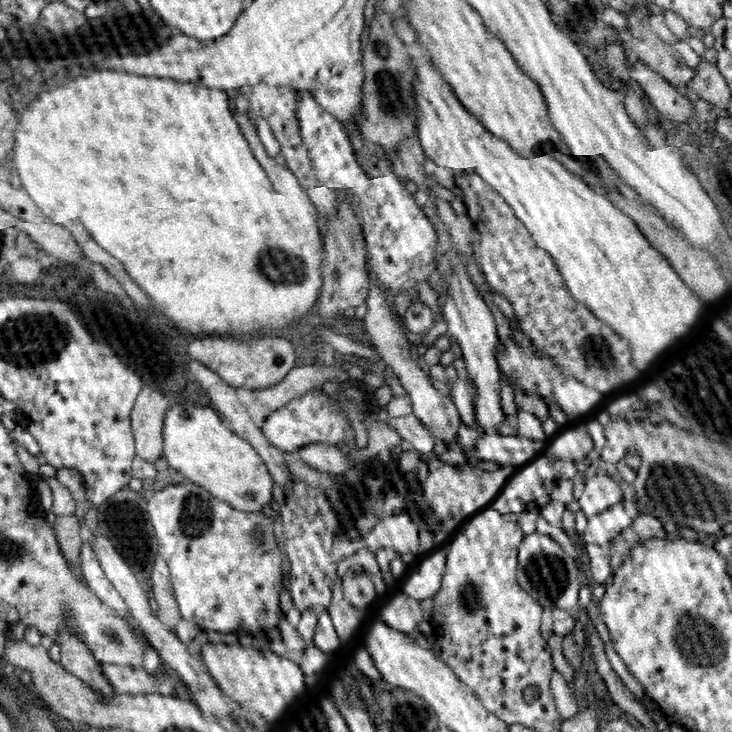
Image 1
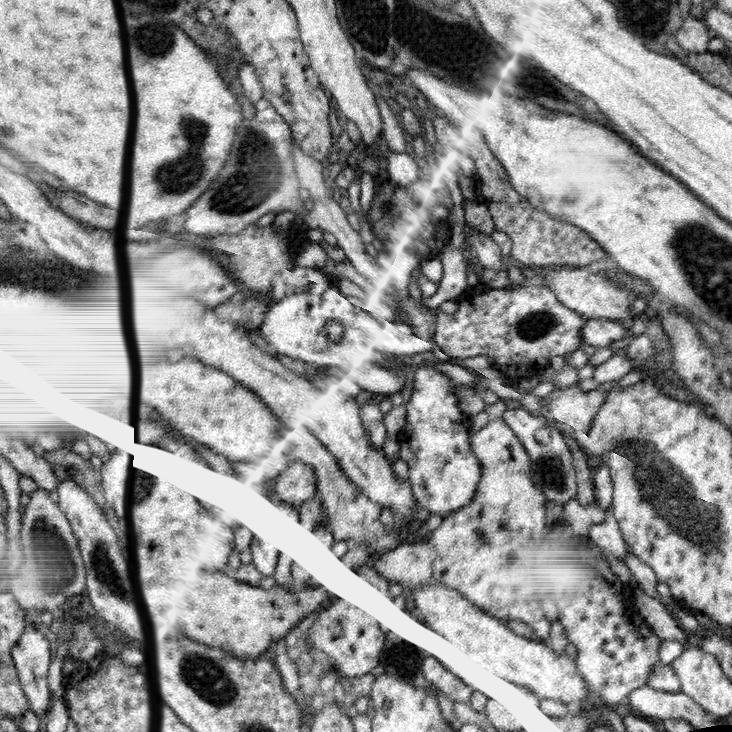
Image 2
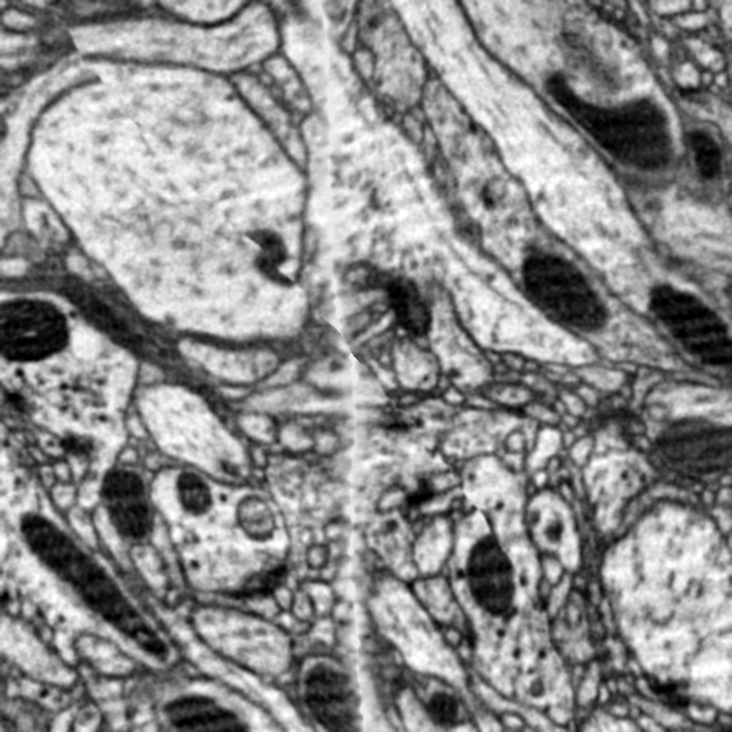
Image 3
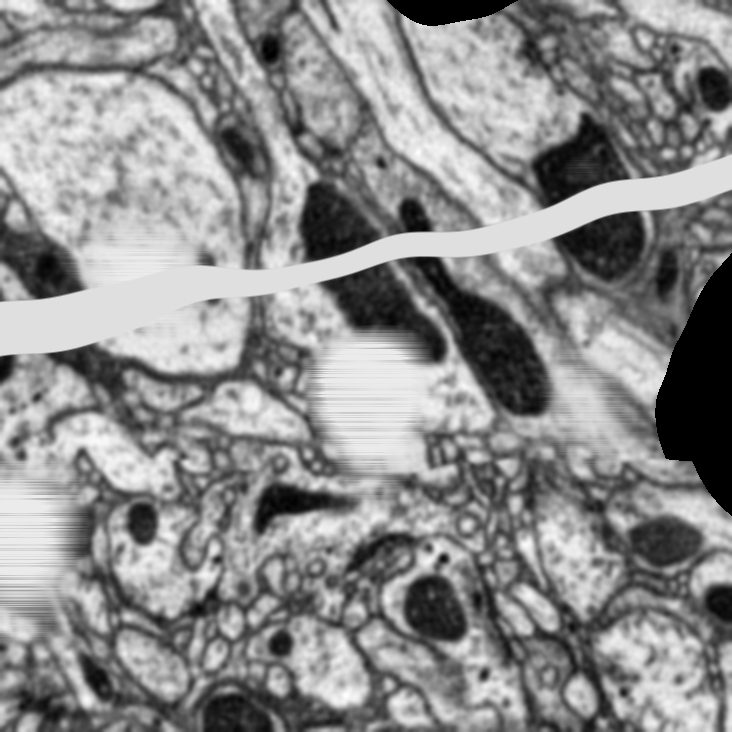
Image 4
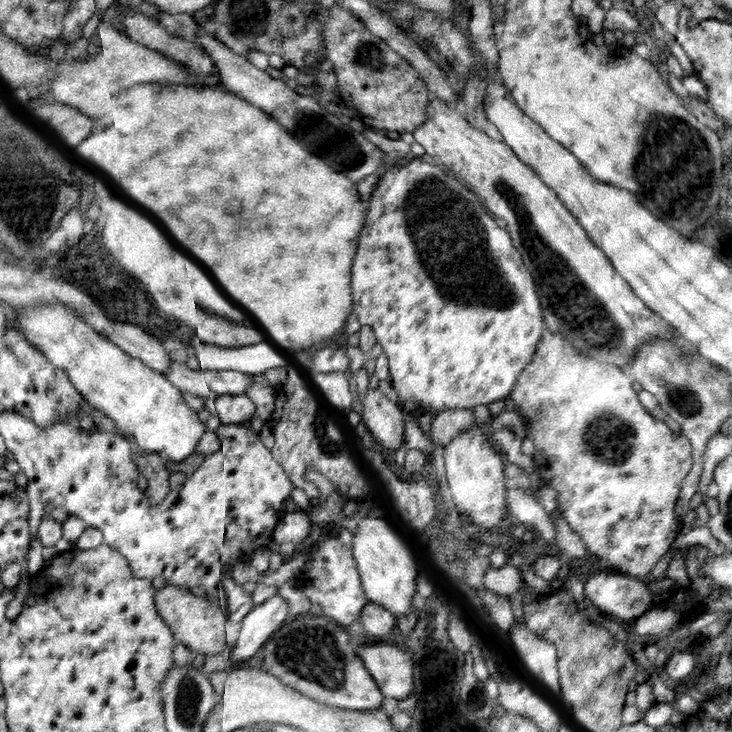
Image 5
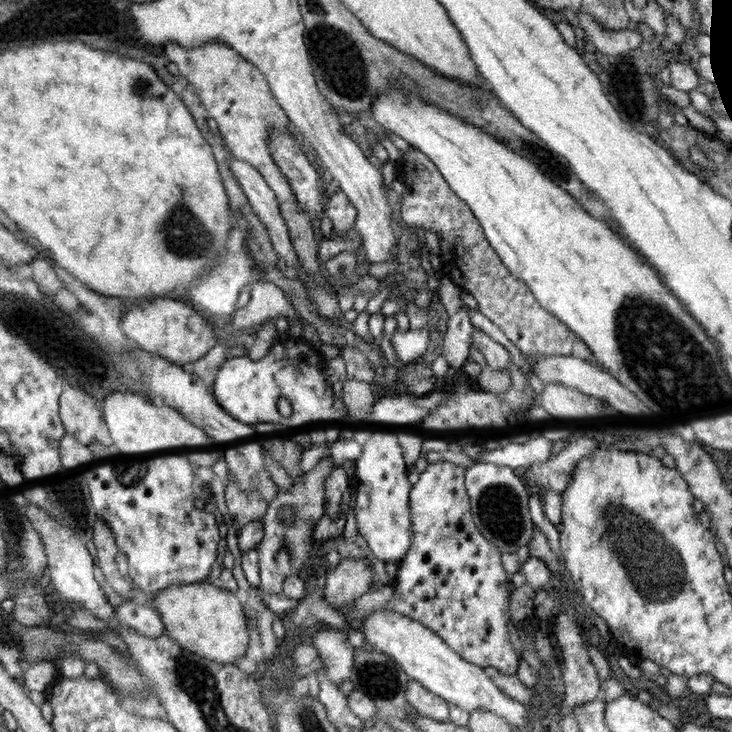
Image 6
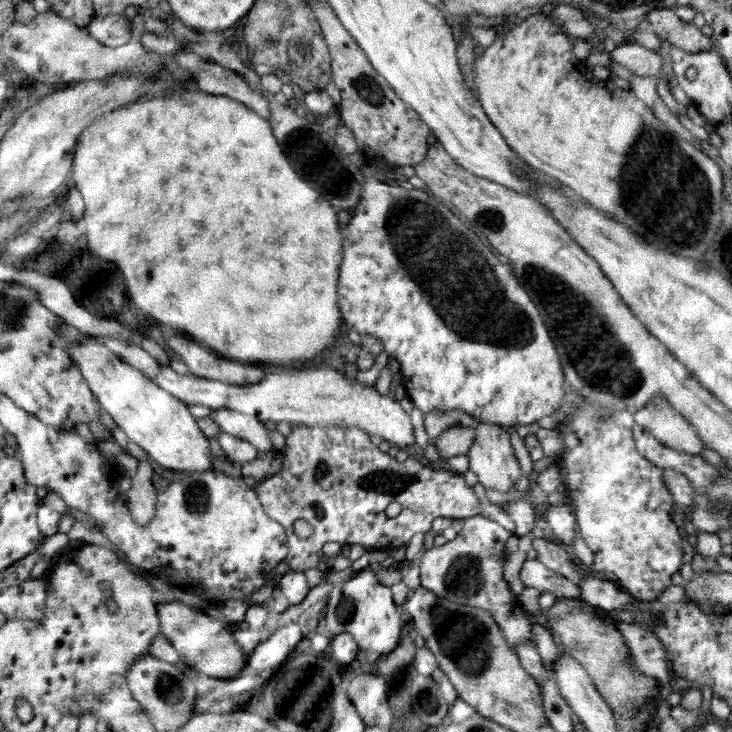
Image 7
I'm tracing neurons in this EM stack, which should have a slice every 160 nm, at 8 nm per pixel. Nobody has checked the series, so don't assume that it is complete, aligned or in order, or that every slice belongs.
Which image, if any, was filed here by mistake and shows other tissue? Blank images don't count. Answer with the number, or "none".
none

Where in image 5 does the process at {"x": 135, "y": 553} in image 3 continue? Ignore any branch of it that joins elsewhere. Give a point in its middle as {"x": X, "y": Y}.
{"x": 84, "y": 659}

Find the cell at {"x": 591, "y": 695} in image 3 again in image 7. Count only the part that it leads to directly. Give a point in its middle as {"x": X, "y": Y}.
{"x": 649, "y": 653}

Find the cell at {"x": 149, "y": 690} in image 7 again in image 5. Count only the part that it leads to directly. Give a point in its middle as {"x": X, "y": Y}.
{"x": 188, "y": 701}

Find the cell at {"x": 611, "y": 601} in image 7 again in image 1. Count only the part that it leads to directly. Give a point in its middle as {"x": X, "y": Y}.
{"x": 544, "y": 570}

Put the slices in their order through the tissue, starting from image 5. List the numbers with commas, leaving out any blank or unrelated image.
5, 7, 4, 3, 1, 6, 2

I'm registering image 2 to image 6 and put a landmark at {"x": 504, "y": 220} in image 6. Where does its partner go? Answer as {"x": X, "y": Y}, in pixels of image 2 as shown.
{"x": 520, "y": 152}

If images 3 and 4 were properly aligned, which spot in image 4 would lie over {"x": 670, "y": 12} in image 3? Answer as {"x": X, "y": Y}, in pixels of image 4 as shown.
{"x": 618, "y": 64}

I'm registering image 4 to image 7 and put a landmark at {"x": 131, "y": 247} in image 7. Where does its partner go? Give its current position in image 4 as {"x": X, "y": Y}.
{"x": 81, "y": 232}

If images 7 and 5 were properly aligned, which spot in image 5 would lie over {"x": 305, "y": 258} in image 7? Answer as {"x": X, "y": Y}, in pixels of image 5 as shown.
{"x": 309, "y": 237}

